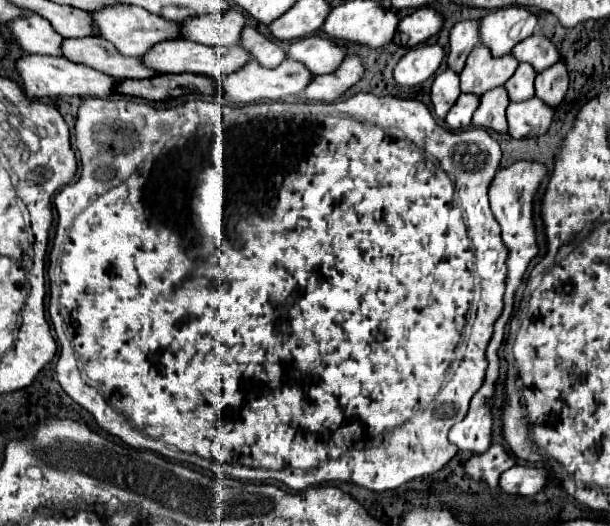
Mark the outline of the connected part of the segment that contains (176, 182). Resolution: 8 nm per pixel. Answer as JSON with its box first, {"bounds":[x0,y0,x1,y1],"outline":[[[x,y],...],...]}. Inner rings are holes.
{"bounds":[47,93,508,493],"outline":[[[358,93],[358,95],[354,95],[354,97],[350,97],[350,99],[346,99],[346,101],[336,101],[336,103],[316,103],[316,105],[308,105],[308,103],[278,103],[278,101],[274,101],[274,103],[256,103],[256,105],[244,105],[244,107],[230,107],[230,105],[224,105],[224,103],[212,103],[212,101],[194,101],[194,107],[198,107],[198,111],[200,111],[200,109],[202,109],[202,121],[200,121],[200,125],[202,125],[202,129],[196,129],[196,123],[194,123],[194,129],[192,129],[192,125],[188,125],[188,127],[190,127],[190,129],[188,129],[188,131],[190,131],[190,135],[180,135],[180,137],[178,137],[178,135],[176,135],[176,137],[174,137],[174,133],[168,133],[168,131],[170,131],[170,129],[172,129],[172,127],[166,127],[166,129],[156,129],[156,127],[154,127],[154,123],[156,123],[156,121],[150,121],[150,123],[148,123],[148,121],[144,121],[144,123],[146,123],[146,125],[144,125],[144,127],[146,127],[146,131],[136,131],[136,121],[138,121],[138,113],[140,113],[140,111],[146,111],[146,103],[136,103],[136,101],[130,101],[130,99],[100,99],[100,97],[88,97],[88,99],[86,99],[86,101],[84,101],[84,103],[82,103],[82,105],[80,105],[80,109],[78,109],[78,119],[76,119],[76,147],[78,147],[78,151],[80,151],[80,159],[82,159],[82,173],[80,173],[80,177],[78,177],[78,181],[76,181],[76,183],[70,183],[70,185],[66,185],[66,187],[64,187],[64,189],[62,189],[62,191],[60,191],[60,193],[58,193],[58,195],[56,195],[56,199],[54,199],[54,203],[56,203],[56,210],[57,210],[57,213],[58,213],[58,222],[57,222],[57,225],[56,225],[56,230],[55,230],[55,235],[54,235],[54,242],[53,242],[53,245],[52,245],[52,251],[50,251],[50,254],[49,254],[49,263],[48,263],[48,270],[47,270],[47,274],[48,274],[48,277],[49,277],[49,282],[50,282],[50,291],[49,291],[49,294],[50,294],[50,302],[49,302],[49,307],[48,307],[48,314],[49,314],[49,317],[50,317],[50,322],[51,322],[51,324],[52,324],[52,325],[53,325],[53,326],[54,326],[54,327],[53,327],[53,329],[54,329],[54,332],[55,332],[55,335],[56,335],[56,338],[57,338],[57,339],[56,339],[56,340],[57,340],[57,342],[58,342],[58,343],[60,343],[60,351],[58,351],[58,361],[56,361],[56,375],[58,375],[58,383],[60,383],[60,387],[62,387],[62,389],[64,389],[64,391],[66,391],[66,393],[68,393],[68,395],[70,395],[70,397],[72,397],[72,399],[74,399],[74,401],[76,401],[76,403],[80,403],[80,405],[82,405],[82,407],[84,407],[84,409],[86,409],[86,411],[90,411],[90,413],[92,413],[92,417],[94,417],[94,421],[96,421],[96,423],[98,423],[98,427],[100,427],[100,429],[104,429],[104,431],[106,431],[106,433],[110,433],[110,435],[114,435],[114,437],[118,437],[118,439],[122,439],[122,441],[124,441],[124,443],[126,443],[126,445],[130,445],[130,447],[136,447],[136,449],[146,449],[146,451],[154,451],[154,453],[160,453],[160,455],[162,455],[162,456],[163,456],[163,457],[166,457],[166,458],[168,458],[168,459],[170,459],[170,460],[173,460],[173,461],[175,461],[175,460],[176,460],[176,461],[177,461],[177,462],[181,462],[181,463],[190,463],[190,465],[193,465],[193,466],[196,466],[196,467],[200,467],[200,465],[198,465],[198,459],[194,459],[194,455],[198,455],[198,457],[200,457],[200,459],[206,459],[206,461],[214,461],[214,463],[220,463],[220,459],[218,459],[218,457],[216,457],[216,447],[218,447],[218,449],[220,449],[220,445],[222,445],[222,449],[226,449],[226,451],[228,451],[228,453],[226,453],[226,457],[228,457],[228,455],[230,455],[230,461],[226,461],[226,463],[228,463],[228,465],[240,465],[240,467],[220,467],[220,469],[218,469],[218,471],[220,471],[220,475],[228,475],[228,477],[232,477],[232,479],[240,479],[240,481],[262,481],[262,483],[266,483],[266,481],[282,481],[282,483],[284,483],[284,485],[288,485],[288,487],[290,487],[290,489],[294,489],[294,491],[302,491],[302,489],[308,489],[308,487],[318,487],[318,485],[322,485],[322,483],[328,483],[328,481],[350,481],[350,483],[354,483],[354,485],[358,485],[358,487],[366,487],[366,489],[370,489],[370,491],[378,491],[378,493],[380,493],[380,491],[390,491],[390,489],[398,489],[398,487],[400,487],[400,485],[402,485],[402,483],[406,483],[406,481],[412,481],[412,479],[416,479],[416,477],[422,477],[422,475],[430,475],[430,473],[436,473],[436,471],[440,471],[440,469],[442,469],[442,467],[444,467],[444,465],[446,465],[446,463],[448,463],[448,461],[450,461],[450,459],[452,459],[452,457],[454,457],[454,455],[456,455],[456,451],[458,451],[458,447],[456,447],[456,445],[452,445],[452,443],[450,443],[450,441],[448,441],[448,431],[450,431],[450,427],[452,427],[452,425],[454,425],[454,423],[458,423],[458,421],[462,421],[462,419],[464,419],[464,417],[466,417],[466,413],[468,413],[468,405],[470,405],[470,399],[472,399],[472,395],[474,395],[474,393],[476,393],[476,391],[478,391],[478,389],[480,389],[480,385],[482,385],[482,383],[484,383],[484,375],[486,375],[486,367],[488,367],[488,361],[486,361],[486,347],[488,347],[488,343],[490,343],[490,339],[492,339],[492,331],[494,331],[494,323],[496,323],[496,319],[498,319],[498,317],[500,317],[500,311],[502,311],[502,309],[504,309],[504,279],[506,279],[506,277],[508,277],[508,269],[506,269],[506,259],[508,259],[508,247],[504,247],[504,241],[502,241],[502,239],[500,239],[500,225],[498,225],[498,223],[496,223],[496,219],[494,219],[494,215],[492,215],[492,211],[490,211],[490,205],[488,205],[488,187],[490,187],[490,183],[492,183],[492,179],[494,179],[494,175],[496,175],[496,171],[498,171],[498,167],[500,167],[500,159],[502,159],[502,151],[500,151],[500,145],[498,145],[498,143],[496,143],[496,141],[494,141],[494,139],[492,139],[492,137],[490,137],[490,133],[488,133],[488,131],[484,131],[484,129],[466,129],[466,131],[450,131],[450,129],[444,129],[444,127],[440,127],[440,125],[438,125],[438,123],[436,123],[436,121],[434,121],[434,117],[432,117],[432,113],[430,113],[430,109],[428,109],[428,107],[426,107],[426,105],[424,105],[424,103],[422,103],[422,101],[418,101],[418,99],[400,99],[400,97],[380,97],[380,95],[374,95],[374,93]],[[70,211],[80,211],[80,213],[78,213],[78,215],[74,215],[74,219],[70,219]],[[200,211],[202,211],[202,213],[210,213],[210,217],[196,217],[196,213],[200,213]],[[204,251],[212,251],[212,253],[210,253],[210,255],[208,255],[208,257],[206,257],[206,259],[204,259]]]}

